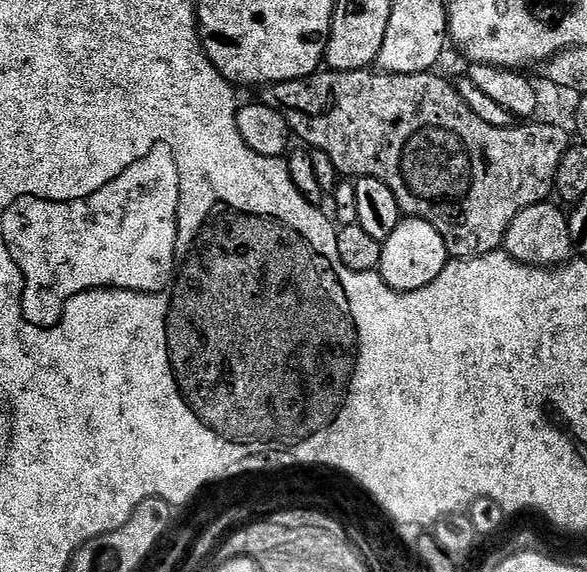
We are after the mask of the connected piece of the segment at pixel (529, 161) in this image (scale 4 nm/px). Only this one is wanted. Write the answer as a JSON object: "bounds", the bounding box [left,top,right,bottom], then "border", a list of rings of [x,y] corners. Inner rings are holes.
{"bounds":[300,69,571,259],"border":[[[352,69],[346,73],[336,71],[318,71],[300,86],[301,89],[301,137],[306,146],[314,150],[321,150],[330,156],[331,163],[337,168],[342,178],[370,177],[382,180],[394,192],[402,214],[406,218],[425,220],[435,227],[443,237],[446,251],[450,258],[464,259],[466,257],[482,257],[488,253],[496,253],[506,244],[510,236],[510,229],[515,217],[525,208],[533,204],[548,202],[554,192],[556,172],[559,171],[560,160],[571,146],[571,137],[565,134],[566,130],[555,125],[540,125],[538,123],[517,123],[512,128],[493,127],[486,118],[476,113],[463,98],[457,94],[457,89],[449,81],[436,77],[436,72],[428,73],[383,73],[369,69]]]}

